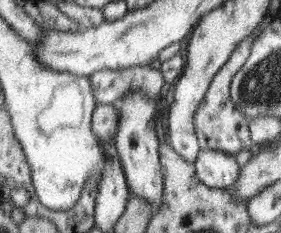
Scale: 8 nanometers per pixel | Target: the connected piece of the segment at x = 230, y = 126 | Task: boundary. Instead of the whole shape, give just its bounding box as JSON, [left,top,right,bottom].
[194,25,263,155]

